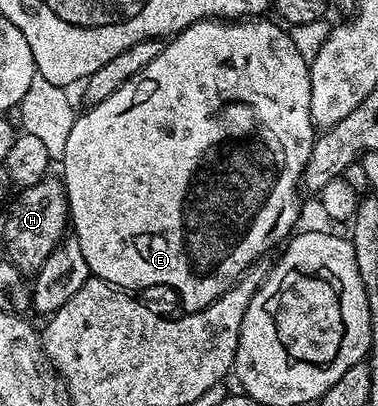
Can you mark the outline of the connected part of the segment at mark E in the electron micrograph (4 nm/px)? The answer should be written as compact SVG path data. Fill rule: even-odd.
M211 19L192 23L184 32L167 40L156 59L132 75L108 99L89 106L85 110L87 113L79 112L75 116L60 162L60 176L66 186L72 236L80 243L80 251L84 251L84 259L88 259L93 276L127 291L167 285L178 292L181 308L187 313L195 313L220 299L224 291L238 282L249 265L262 259L273 245L281 246L295 232L298 189L300 193L302 173L312 155L316 136L310 114L310 66L296 51L289 32L281 24L262 20L266 19Z

